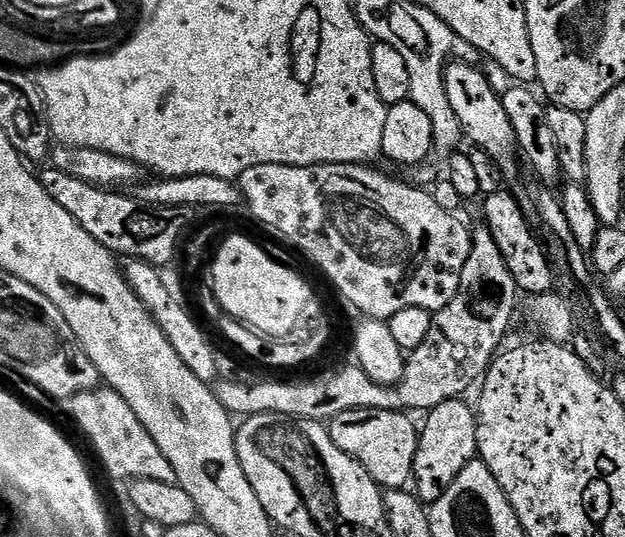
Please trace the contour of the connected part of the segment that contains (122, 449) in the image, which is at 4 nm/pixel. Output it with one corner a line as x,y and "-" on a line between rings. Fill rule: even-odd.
97,387
87,389
85,393
79,393
77,397
71,398
72,417
80,424
82,432
88,436
90,444
96,448
96,453
100,456
100,461
116,477
128,477
127,479
154,479
162,483
176,484
174,467
170,467
170,459
158,451
158,443
146,427
138,421
138,415
118,395
114,389
107,387

